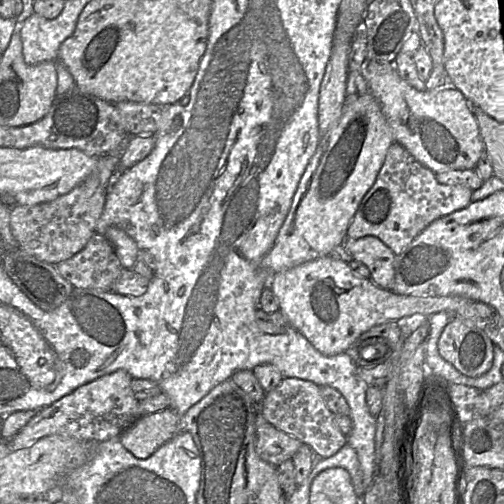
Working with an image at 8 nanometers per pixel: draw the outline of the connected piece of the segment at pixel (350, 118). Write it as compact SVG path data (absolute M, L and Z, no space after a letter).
M368 92L356 100L346 100L342 115L335 126L323 135L311 157L293 196L287 217L270 251L261 265L271 274L327 256L338 245L344 244L347 229L358 207L374 184L385 161L389 147L395 142L393 133L382 113L379 102Z

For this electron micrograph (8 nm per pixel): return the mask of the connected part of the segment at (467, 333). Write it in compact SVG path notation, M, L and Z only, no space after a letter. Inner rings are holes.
M452 316L438 342L441 357L468 377L478 377L492 366L494 344L471 320Z

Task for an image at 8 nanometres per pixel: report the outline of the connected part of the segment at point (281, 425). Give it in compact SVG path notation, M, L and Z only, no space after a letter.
M283 378L271 391L265 392L260 412L271 425L299 439L320 458L334 455L347 444L347 437L336 425L334 414L326 406L320 387L314 382L299 378Z

